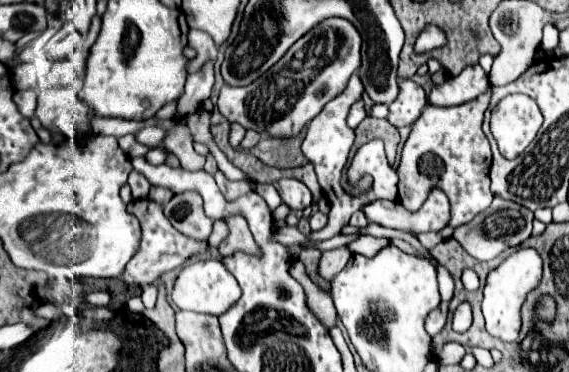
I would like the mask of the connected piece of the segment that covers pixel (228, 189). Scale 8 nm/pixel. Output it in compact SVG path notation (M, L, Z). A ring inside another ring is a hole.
M221 170L215 174L215 182L217 182L221 194L225 196L225 200L229 200L229 202L237 200L239 196L249 194L249 182L247 182L247 180L239 180L239 182L225 180L225 174L223 174Z

